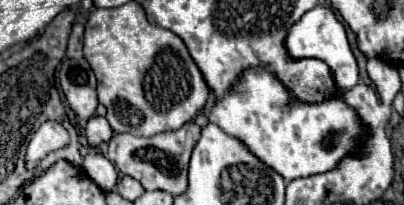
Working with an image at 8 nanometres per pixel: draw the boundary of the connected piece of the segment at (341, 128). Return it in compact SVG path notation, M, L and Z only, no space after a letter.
M262 67L244 69L230 91L214 103L208 119L228 135L242 139L248 149L280 173L286 183L334 169L342 157L358 155L362 139L368 137L368 129L358 113L342 99L334 97L320 103L298 101L274 73Z

